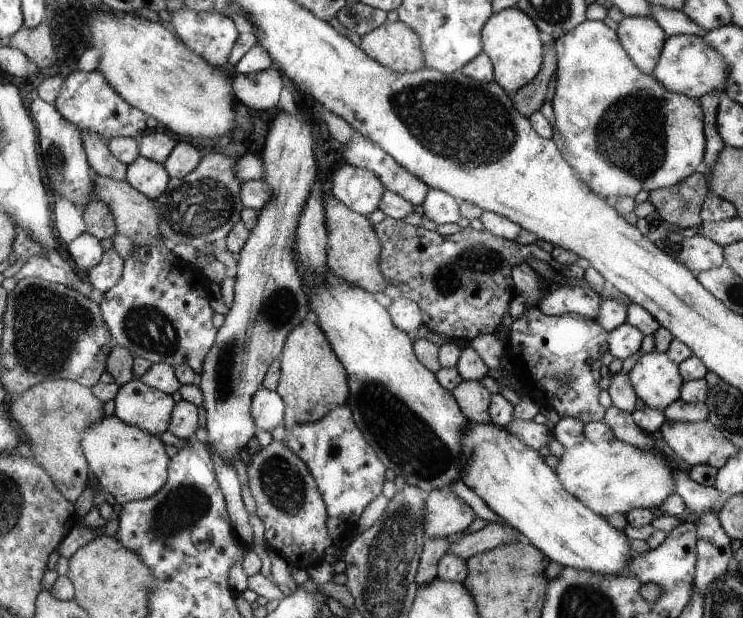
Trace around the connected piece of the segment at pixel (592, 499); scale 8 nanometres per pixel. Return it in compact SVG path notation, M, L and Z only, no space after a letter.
M617 439L600 443L586 440L566 449L555 472L571 496L576 496L604 519L612 514L627 515L635 509L658 512L663 500L674 493L674 472L664 454L656 450L654 453L647 452Z

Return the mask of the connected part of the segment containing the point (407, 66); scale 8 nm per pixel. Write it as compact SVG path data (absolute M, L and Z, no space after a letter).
M388 20L361 39L359 48L392 71L412 73L426 68L422 38L402 22Z

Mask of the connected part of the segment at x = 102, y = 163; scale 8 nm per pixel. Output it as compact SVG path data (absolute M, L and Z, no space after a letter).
M84 131L82 140L95 174L120 178L127 174L127 166L111 152L107 138L99 136L98 133Z

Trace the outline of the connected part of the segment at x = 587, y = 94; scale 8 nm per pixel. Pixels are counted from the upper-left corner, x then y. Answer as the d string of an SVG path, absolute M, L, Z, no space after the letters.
M584 20L578 24L576 28L564 34L562 37L554 40L554 52L557 57L557 70L555 71L556 90L554 90L554 99L552 100L552 107L554 108L554 128L558 132L558 136L564 143L564 148L561 150L563 157L570 162L572 168L576 173L595 193L602 196L604 199L609 196L620 197L636 197L636 195L644 190L646 192L653 192L655 189L663 187L672 187L679 184L682 180L686 180L692 174L696 173L696 168L703 162L703 157L706 155L706 128L703 120L703 108L698 99L680 95L679 93L672 93L665 90L659 81L650 74L644 73L634 61L631 60L630 54L623 48L622 42L619 41L619 34L616 30L612 30L604 24L603 21Z

